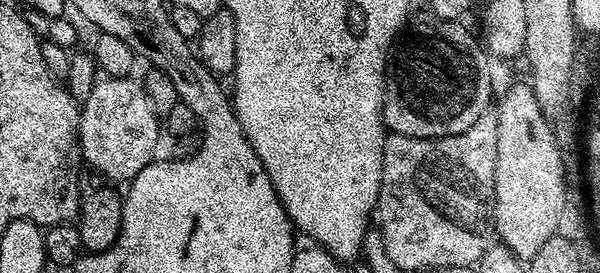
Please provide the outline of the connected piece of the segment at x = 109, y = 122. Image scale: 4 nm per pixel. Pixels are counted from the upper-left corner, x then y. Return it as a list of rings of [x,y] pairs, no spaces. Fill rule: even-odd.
[[[105,77],[95,81],[88,100],[80,108],[80,155],[83,163],[87,167],[89,164],[94,171],[101,172],[108,182],[130,182],[145,166],[153,163],[160,132],[162,136],[161,121],[154,114],[143,85],[129,77]]]

